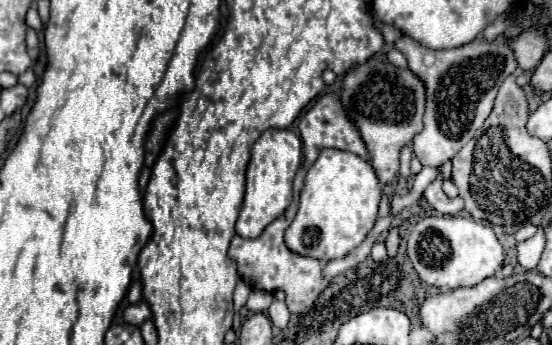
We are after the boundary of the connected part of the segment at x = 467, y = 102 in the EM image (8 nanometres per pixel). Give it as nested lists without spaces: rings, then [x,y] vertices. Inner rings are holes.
[[[406,35],[398,39],[398,45],[394,47],[408,55],[408,67],[426,83],[424,129],[414,137],[412,143],[412,149],[424,167],[438,167],[452,159],[474,137],[478,127],[482,127],[492,111],[500,83],[516,69],[508,43],[510,39],[504,37],[498,37],[492,43],[476,39],[456,49],[434,51],[422,47],[418,41],[412,41]]]

